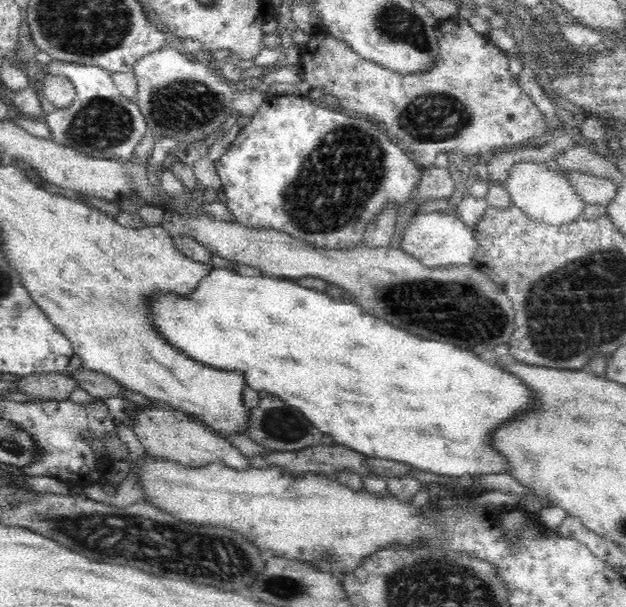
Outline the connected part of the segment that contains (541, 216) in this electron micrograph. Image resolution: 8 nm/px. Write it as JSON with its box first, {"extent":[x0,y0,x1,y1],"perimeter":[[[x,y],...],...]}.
{"extent":[504,163,585,226],"perimeter":[[[515,163],[509,171],[509,178],[504,183],[512,204],[517,206],[529,219],[552,226],[562,226],[576,222],[585,210],[585,201],[573,193],[571,185],[564,176],[548,170],[544,163]]]}

